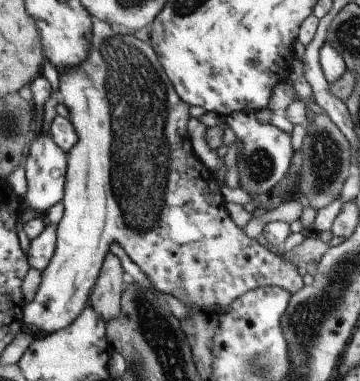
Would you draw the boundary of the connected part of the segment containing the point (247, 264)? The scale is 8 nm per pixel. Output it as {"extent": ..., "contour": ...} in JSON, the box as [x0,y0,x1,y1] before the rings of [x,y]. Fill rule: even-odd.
{"extent":[23,21,302,335],"contour":[[[93,21],[91,23],[91,37],[89,37],[89,51],[87,51],[87,59],[83,63],[79,63],[77,67],[65,67],[65,69],[57,69],[57,82],[59,92],[59,102],[63,104],[68,113],[69,123],[73,125],[75,133],[77,133],[77,143],[66,153],[66,169],[65,181],[63,185],[63,204],[62,217],[56,225],[55,253],[51,257],[51,261],[47,263],[47,267],[41,270],[41,283],[30,302],[24,303],[23,306],[23,323],[29,325],[33,332],[38,335],[47,335],[56,332],[58,329],[69,325],[77,317],[78,313],[87,305],[91,289],[93,289],[94,281],[99,277],[101,271],[101,263],[105,259],[105,255],[109,252],[109,245],[116,243],[125,251],[125,255],[129,257],[139,269],[141,273],[147,277],[147,281],[151,283],[151,287],[157,293],[165,293],[175,297],[185,305],[191,307],[199,307],[203,309],[214,308],[223,309],[229,305],[231,301],[235,301],[237,297],[241,297],[247,291],[253,291],[258,287],[280,287],[285,289],[287,293],[293,294],[302,287],[301,276],[297,272],[297,266],[285,259],[281,258],[278,253],[273,253],[267,248],[259,245],[255,238],[249,238],[243,234],[241,228],[229,218],[227,210],[225,210],[225,202],[220,187],[209,173],[209,170],[195,157],[191,142],[187,133],[187,121],[189,121],[190,106],[183,103],[175,89],[171,87],[167,75],[163,75],[157,55],[153,55],[151,47],[147,43],[143,43],[135,39],[133,35],[119,35],[113,33],[113,29],[109,25],[103,25],[101,21]]]}

